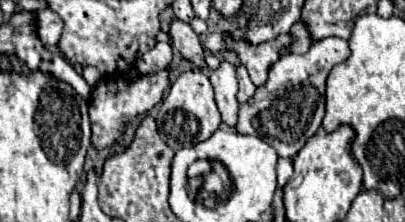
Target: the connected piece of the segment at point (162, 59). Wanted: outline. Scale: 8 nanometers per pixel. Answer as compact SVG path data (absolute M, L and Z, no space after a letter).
M156 43L150 51L146 51L138 61L136 69L138 73L156 73L160 69L166 69L172 61L172 47L170 43Z

